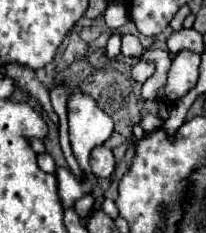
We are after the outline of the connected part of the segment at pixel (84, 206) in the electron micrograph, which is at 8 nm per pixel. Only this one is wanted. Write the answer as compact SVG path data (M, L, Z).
M84 194L82 198L78 198L74 202L74 210L80 214L80 216L86 216L90 210L92 210L92 204L94 204L94 198L90 194Z

